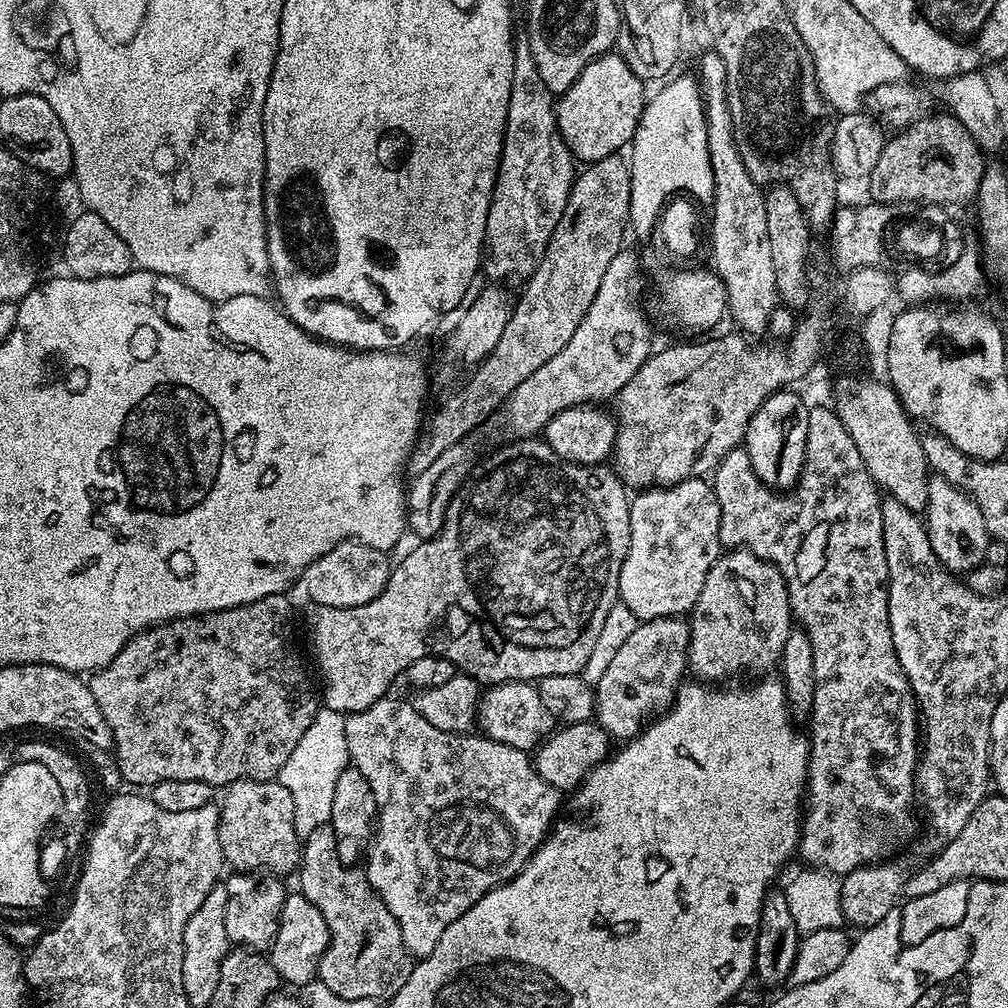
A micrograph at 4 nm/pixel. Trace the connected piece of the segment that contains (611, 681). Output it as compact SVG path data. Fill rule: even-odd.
M663 616L637 623L630 638L619 647L618 654L611 659L610 666L594 687L594 720L609 737L616 739L617 736L620 742L631 740L640 733L641 728L645 727L649 718L655 717L658 710L663 709L675 697L676 689L680 687L686 676L689 635L689 625L675 616Z

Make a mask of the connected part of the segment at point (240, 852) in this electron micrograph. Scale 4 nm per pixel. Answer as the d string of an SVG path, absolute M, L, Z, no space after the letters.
M279 779L274 780L235 780L233 784L227 785L223 789L224 801L219 801L218 807L220 809L220 825L218 826L218 838L222 842L222 854L225 861L229 865L232 864L237 873L240 874L280 874L276 872L292 872L297 871L300 854L302 851L302 838L296 833L294 826L294 798L290 798L290 790L286 790L286 786L280 784Z

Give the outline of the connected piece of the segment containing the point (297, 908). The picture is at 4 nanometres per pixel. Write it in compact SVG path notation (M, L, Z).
M300 891L287 893L282 902L282 914L278 918L278 934L274 934L274 942L267 949L266 955L281 981L287 984L307 986L317 979L322 954L326 954L326 946L330 942L326 918L322 918L318 906L310 902Z

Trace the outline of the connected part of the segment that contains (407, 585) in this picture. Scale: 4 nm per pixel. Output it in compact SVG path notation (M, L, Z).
M529 438L526 440L512 440L501 446L497 452L492 452L480 465L473 467L467 473L466 479L452 496L452 500L448 504L448 509L444 515L444 529L437 536L433 536L431 540L425 540L417 543L417 548L401 562L400 565L391 569L388 577L388 585L382 590L382 594L378 594L378 598L374 598L370 602L366 602L362 606L354 606L353 608L335 608L334 606L322 606L321 604L312 604L308 612L308 640L312 643L312 652L316 655L316 664L320 667L320 676L324 679L324 692L322 688L322 704L323 707L351 714L353 712L361 712L370 706L374 706L376 700L385 699L389 695L388 687L395 680L396 675L407 673L410 662L418 662L418 658L422 658L425 654L429 656L441 656L446 658L452 665L457 668L463 675L472 677L477 684L481 686L491 686L506 683L508 681L529 681L538 682L542 678L550 678L554 674L570 674L571 676L580 674L587 664L587 659L593 653L595 639L601 633L602 625L605 623L606 614L610 608L618 603L620 587L618 586L618 578L620 577L620 567L626 558L626 550L630 550L630 492L624 482L616 475L615 471L607 463L603 464L567 464L565 460L560 460L558 454L554 454L554 450L550 450L550 446L543 438Z

